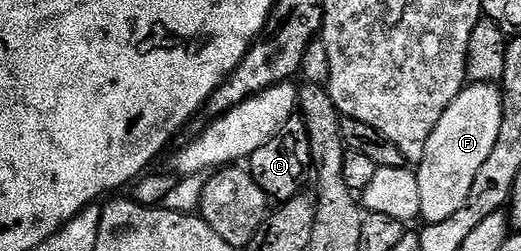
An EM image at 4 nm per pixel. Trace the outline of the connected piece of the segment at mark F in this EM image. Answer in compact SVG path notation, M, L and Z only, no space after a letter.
M469 84L456 96L454 103L446 107L446 115L438 119L438 127L434 127L426 143L426 155L422 155L415 170L418 196L422 202L420 217L427 224L450 219L450 215L454 215L454 211L466 203L478 170L482 163L486 163L486 159L490 159L494 143L498 143L503 114L504 98L496 85Z

